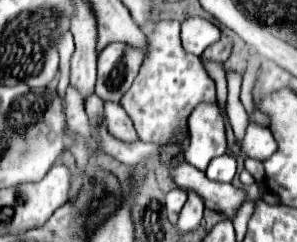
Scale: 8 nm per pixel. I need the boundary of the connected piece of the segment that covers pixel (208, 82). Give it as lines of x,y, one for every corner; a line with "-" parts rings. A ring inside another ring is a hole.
160,20
154,30
146,36
148,56
132,84
132,88
122,96
120,106
128,112
134,128
142,142
166,144
172,132
186,122
190,112
200,102
216,100
214,80
208,76
198,56
190,56
180,44
180,22

